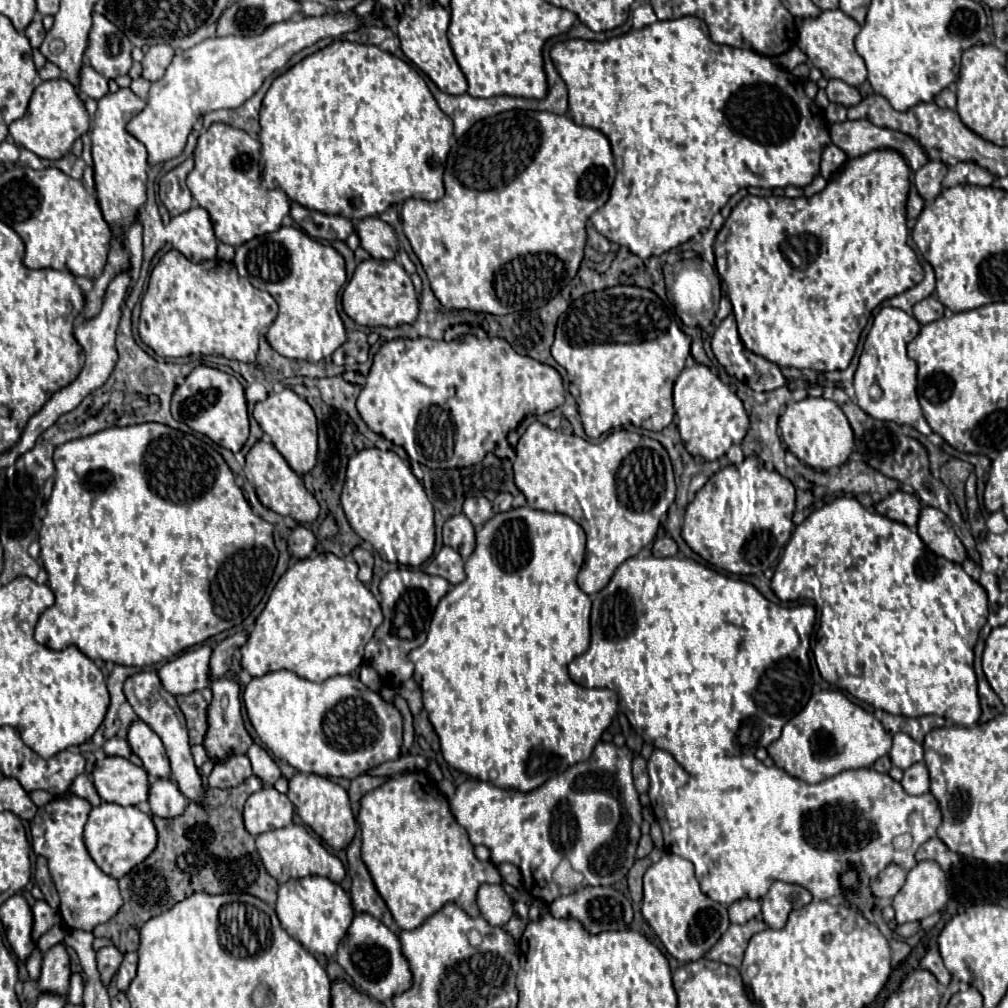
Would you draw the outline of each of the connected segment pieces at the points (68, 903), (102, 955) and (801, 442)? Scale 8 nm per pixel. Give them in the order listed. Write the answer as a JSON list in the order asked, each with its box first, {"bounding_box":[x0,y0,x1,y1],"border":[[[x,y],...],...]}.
[{"bounding_box":[29,792,123,930],"border":[[[69,792],[41,806],[35,818],[29,822],[33,852],[45,856],[49,862],[49,872],[61,898],[59,906],[61,918],[67,928],[81,928],[81,930],[93,930],[97,924],[111,920],[123,904],[117,880],[107,876],[93,862],[83,844],[83,826],[87,822],[89,810],[91,804],[85,798],[79,798]]]},{"bounding_box":[97,946,123,986],"border":[[[115,946],[99,948],[99,950],[97,950],[97,966],[99,966],[101,980],[103,980],[103,984],[105,984],[105,986],[109,986],[111,976],[119,970],[121,960],[123,960],[123,954],[121,954]]]},{"bounding_box":[779,396,853,468],"border":[[[807,396],[801,402],[787,404],[785,412],[779,416],[779,430],[787,450],[811,468],[839,468],[853,452],[853,430],[849,426],[849,420],[833,400],[825,400],[823,396]]]}]

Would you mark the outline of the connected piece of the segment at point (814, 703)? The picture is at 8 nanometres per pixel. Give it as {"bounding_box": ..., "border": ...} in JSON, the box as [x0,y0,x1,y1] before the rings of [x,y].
{"bounding_box":[767,690,891,784],"border":[[[823,690],[811,696],[807,708],[791,718],[781,734],[777,742],[767,746],[769,756],[777,768],[809,784],[831,778],[843,770],[873,766],[877,758],[891,750],[891,736],[883,730],[883,724],[871,712],[853,704],[841,690]]]}

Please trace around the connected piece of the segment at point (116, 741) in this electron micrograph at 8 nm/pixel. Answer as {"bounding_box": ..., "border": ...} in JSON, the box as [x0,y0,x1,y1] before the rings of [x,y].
{"bounding_box":[103,736,131,758],"border":[[[113,736],[111,740],[107,740],[103,744],[103,752],[107,756],[121,756],[121,758],[129,758],[131,756],[131,748],[129,748],[127,740],[123,740],[119,736]]]}

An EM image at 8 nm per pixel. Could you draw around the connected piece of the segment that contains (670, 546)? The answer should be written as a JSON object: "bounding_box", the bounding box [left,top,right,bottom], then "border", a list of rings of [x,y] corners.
{"bounding_box":[653,538,677,556],"border":[[[657,538],[653,544],[653,554],[655,556],[675,556],[677,554],[677,544],[673,538]]]}

